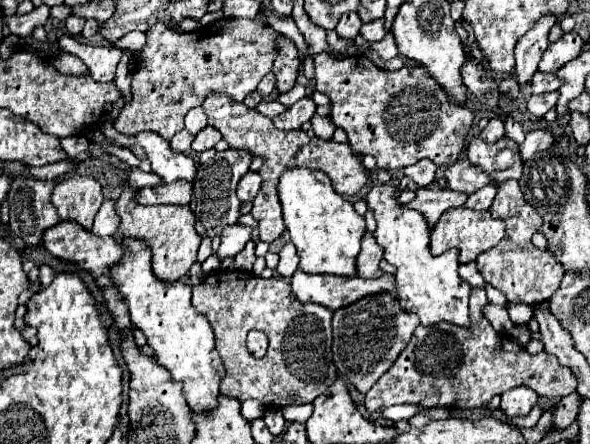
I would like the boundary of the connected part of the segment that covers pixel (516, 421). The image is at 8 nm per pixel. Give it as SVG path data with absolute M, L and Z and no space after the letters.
M535 406L527 416L507 416L507 420L513 424L513 426L523 426L523 428L531 428L531 426L537 426L537 420L541 418L543 410L539 406Z

